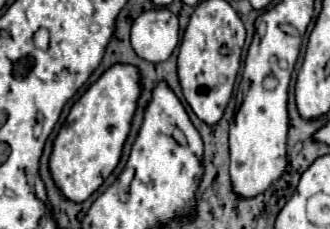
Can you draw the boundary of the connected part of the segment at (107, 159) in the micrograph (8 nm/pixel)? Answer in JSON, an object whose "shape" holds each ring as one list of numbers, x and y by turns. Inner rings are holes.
{"shape":[[113,65,71,107,49,155,51,177,65,199,83,203,117,167,123,143,131,129,131,117,137,109,139,93,139,71,133,65]]}

